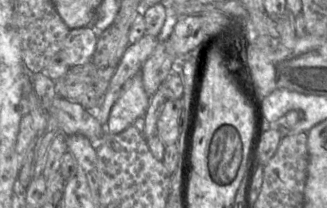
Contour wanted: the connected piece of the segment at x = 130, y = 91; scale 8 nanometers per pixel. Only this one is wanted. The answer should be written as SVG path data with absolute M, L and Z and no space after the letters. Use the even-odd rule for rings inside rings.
M139 72L127 82L127 88L114 103L106 124L106 133L118 134L133 125L136 119L145 115L149 100Z

